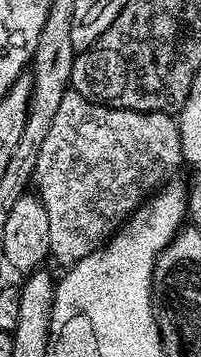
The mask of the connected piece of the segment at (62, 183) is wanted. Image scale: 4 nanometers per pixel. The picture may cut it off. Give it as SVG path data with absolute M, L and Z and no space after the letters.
M72 89L66 91L60 106L56 108L56 117L52 117L52 129L48 129L44 141L38 144L32 176L33 190L48 213L53 262L69 265L88 257L88 253L102 246L183 163L180 129L173 114L105 107L80 97L80 93Z

